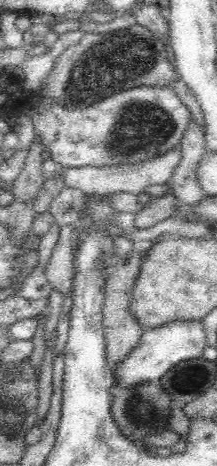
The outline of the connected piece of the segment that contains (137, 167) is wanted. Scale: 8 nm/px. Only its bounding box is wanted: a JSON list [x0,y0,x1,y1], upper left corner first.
[63,144,181,195]

